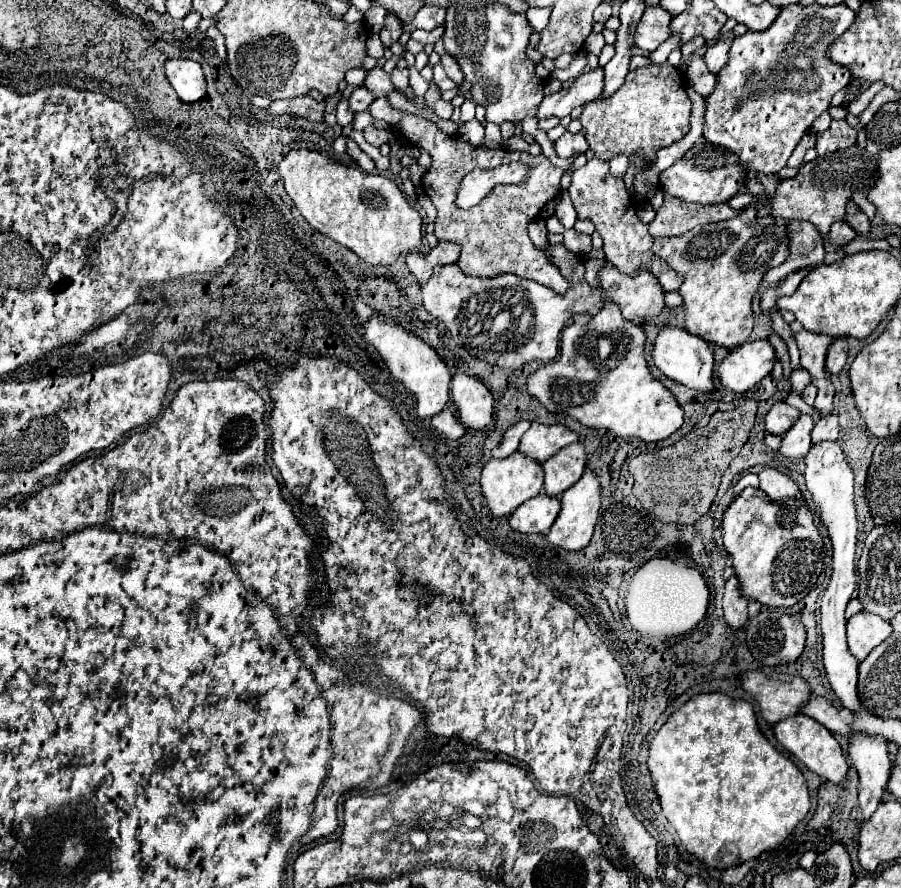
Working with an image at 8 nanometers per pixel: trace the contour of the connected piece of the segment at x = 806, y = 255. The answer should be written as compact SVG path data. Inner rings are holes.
M791 220L789 222L789 258L777 266L777 268L771 268L763 282L758 289L752 300L752 310L755 315L761 314L760 298L761 292L783 280L787 274L799 270L799 268L805 268L805 266L819 266L823 262L823 254L825 254L825 248L823 248L823 238L821 234L817 232L817 228L809 222L801 222L801 220Z

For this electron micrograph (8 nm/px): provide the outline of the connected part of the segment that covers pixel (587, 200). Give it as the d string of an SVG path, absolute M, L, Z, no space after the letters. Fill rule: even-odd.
M593 158L583 168L573 170L571 176L573 176L571 186L569 186L571 202L577 210L577 216L591 220L595 224L595 228L601 232L603 242L605 242L603 244L605 258L611 264L615 264L621 272L627 272L627 274L633 274L639 268L649 268L659 278L665 292L679 290L683 276L673 272L659 256L655 256L651 252L653 236L647 232L647 224L643 224L637 218L637 208L635 208L635 202L631 202L631 196L625 188L625 182L621 178L611 176L609 164Z

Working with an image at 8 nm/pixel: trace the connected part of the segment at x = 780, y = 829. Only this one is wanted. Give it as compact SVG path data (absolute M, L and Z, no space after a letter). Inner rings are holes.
M711 692L711 694L699 694L693 696L689 702L685 702L677 712L673 712L669 716L669 720L659 728L657 736L653 738L651 746L649 746L649 770L653 774L653 784L659 786L659 802L661 802L661 810L665 814L665 818L671 822L671 826L677 830L683 846L695 854L701 862L705 862L711 868L731 868L737 864L743 864L751 858L757 858L761 852L777 848L781 842L785 842L785 838L793 832L793 828L807 816L809 812L809 788L805 782L805 776L801 774L801 770L789 760L789 756L785 756L783 752L779 752L777 748L771 746L771 742L765 738L765 734L759 730L757 718L755 718L755 710L747 700L735 700L727 694L721 692Z

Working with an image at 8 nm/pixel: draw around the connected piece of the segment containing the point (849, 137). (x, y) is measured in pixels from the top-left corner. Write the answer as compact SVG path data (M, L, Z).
M831 120L829 130L821 132L817 136L817 144L815 150L819 156L827 154L827 152L835 152L835 150L845 150L849 148L853 142L857 142L857 130L851 128L845 120Z

